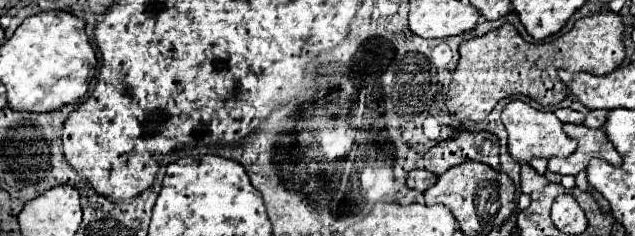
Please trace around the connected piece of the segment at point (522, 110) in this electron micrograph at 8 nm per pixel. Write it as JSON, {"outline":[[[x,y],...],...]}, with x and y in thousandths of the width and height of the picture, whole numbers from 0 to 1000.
{"outline":[[[803,424],[791,466],[791,517],[800,551],[800,644],[813,686],[831,686],[835,669],[869,669],[869,661],[898,661],[907,636],[907,593],[894,585],[885,559],[885,517],[872,475],[854,475],[838,458],[822,424]]]}

